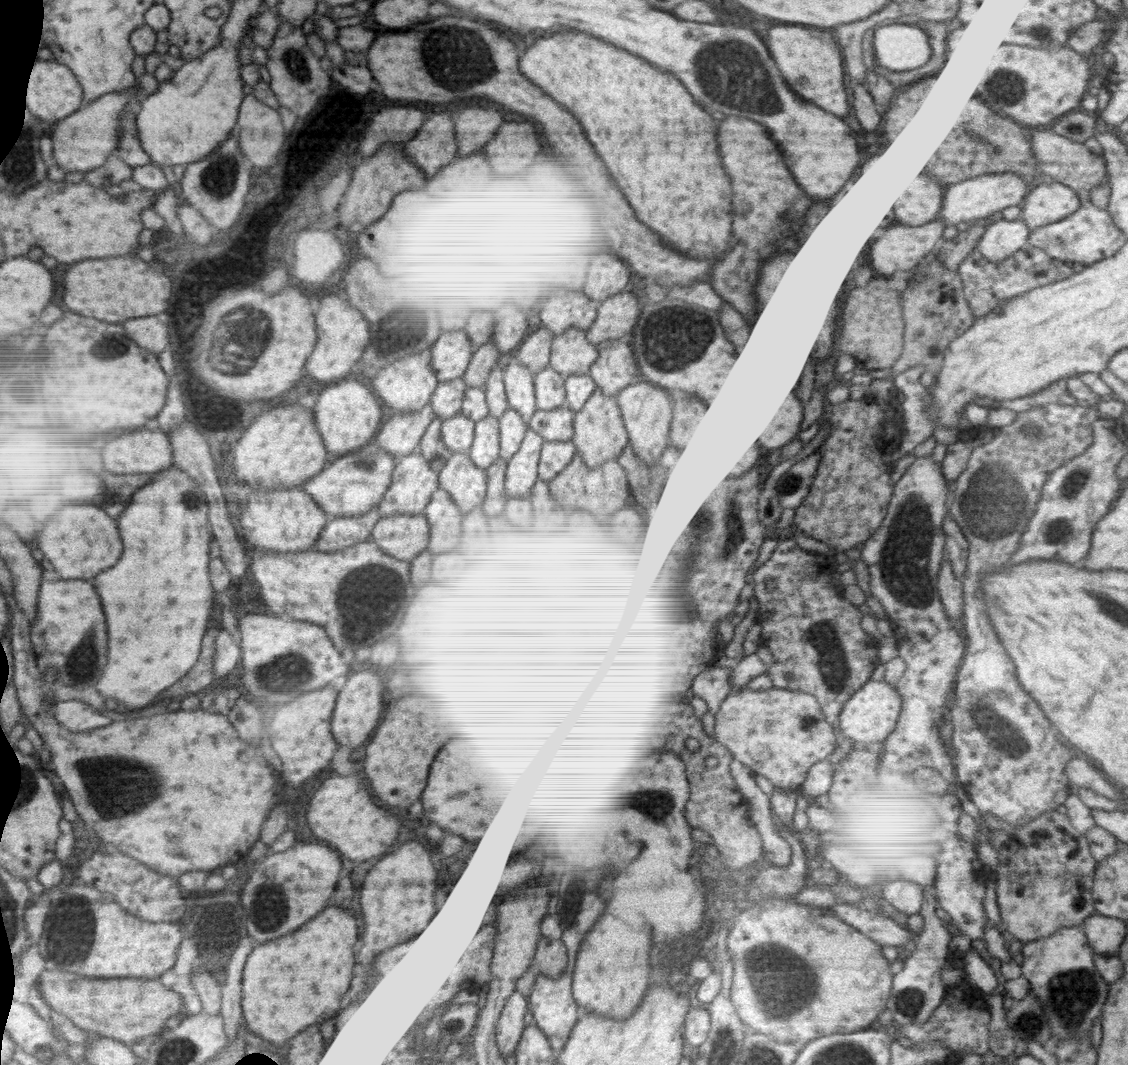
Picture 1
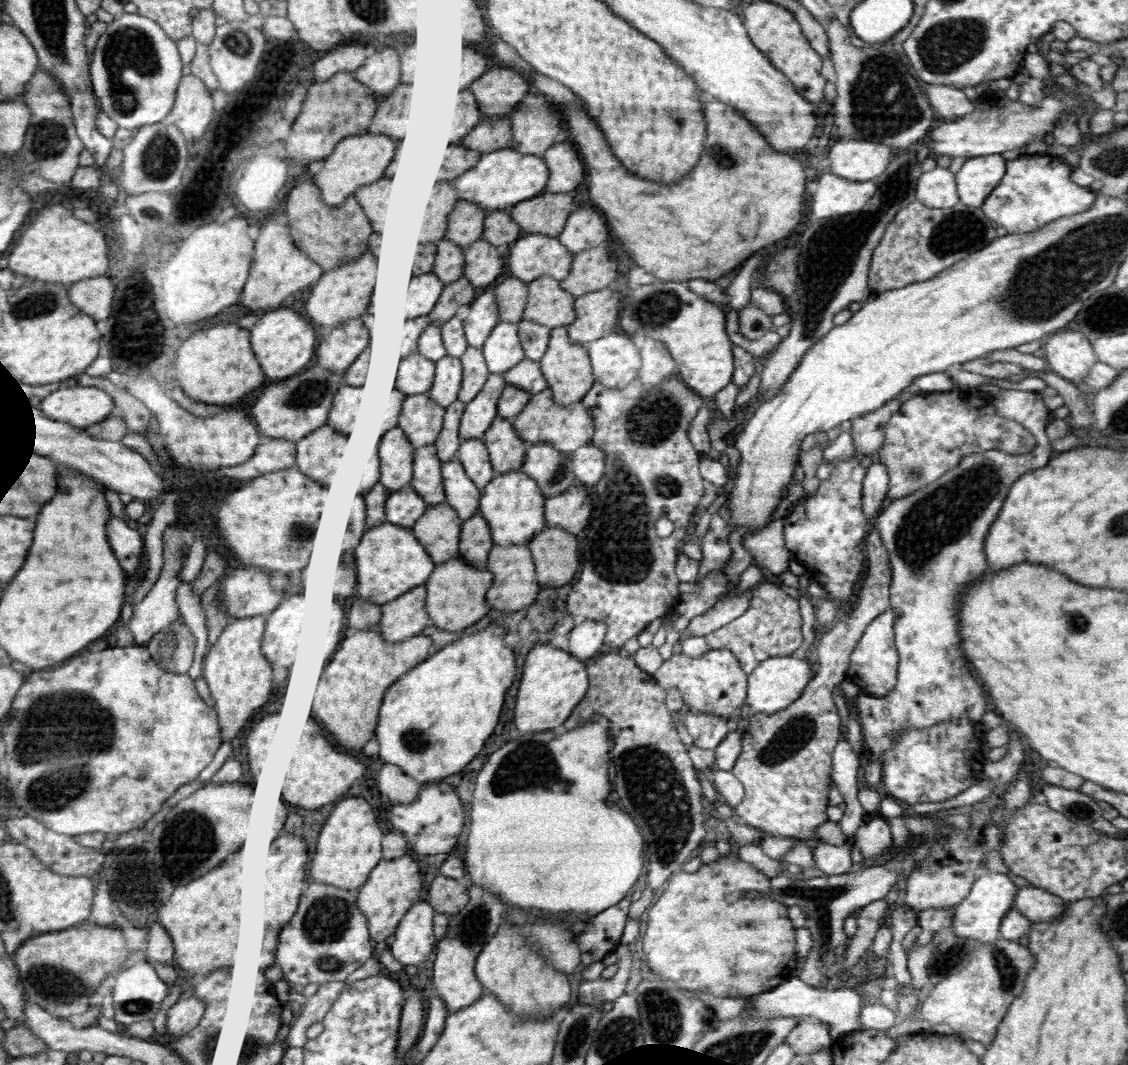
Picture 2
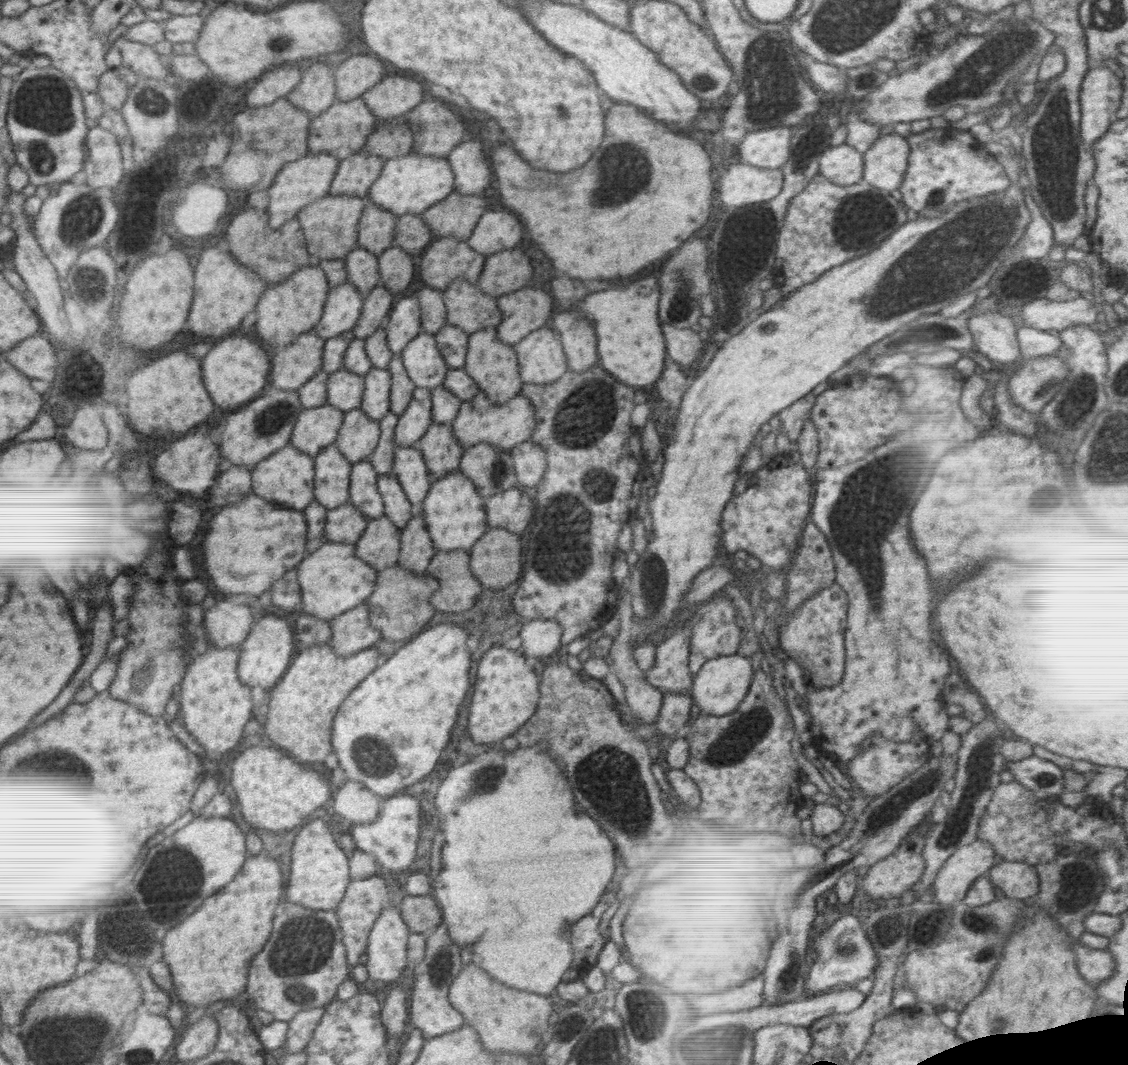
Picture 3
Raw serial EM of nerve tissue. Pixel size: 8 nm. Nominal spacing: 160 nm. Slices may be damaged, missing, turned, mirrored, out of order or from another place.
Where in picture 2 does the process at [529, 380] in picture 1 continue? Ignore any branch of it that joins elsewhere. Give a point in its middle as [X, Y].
[484, 318]

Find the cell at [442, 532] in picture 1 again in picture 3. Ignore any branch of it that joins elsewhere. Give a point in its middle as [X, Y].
[332, 473]

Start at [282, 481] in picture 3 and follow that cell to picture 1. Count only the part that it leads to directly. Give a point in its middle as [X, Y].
[406, 536]

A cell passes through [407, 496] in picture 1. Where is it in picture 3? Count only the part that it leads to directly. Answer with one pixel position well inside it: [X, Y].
[317, 428]

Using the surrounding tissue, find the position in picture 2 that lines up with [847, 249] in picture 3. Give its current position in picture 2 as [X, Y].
[935, 268]

